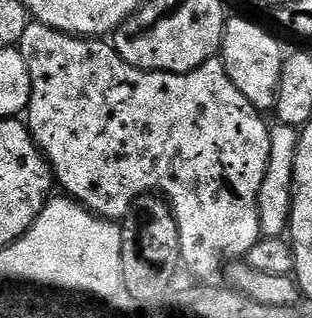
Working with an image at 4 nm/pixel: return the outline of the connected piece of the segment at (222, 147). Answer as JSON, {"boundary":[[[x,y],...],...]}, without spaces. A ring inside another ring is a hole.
{"boundary":[[[31,21],[28,24],[28,28],[24,28],[24,36],[19,40],[17,49],[21,50],[24,60],[28,64],[28,72],[32,76],[32,96],[30,97],[30,105],[28,107],[28,125],[30,128],[30,136],[37,144],[39,150],[46,157],[46,161],[50,163],[50,169],[52,171],[52,178],[55,183],[58,182],[63,186],[65,193],[74,201],[78,202],[82,206],[85,206],[87,210],[97,214],[99,218],[108,218],[111,220],[122,220],[131,213],[134,201],[143,194],[151,192],[157,192],[169,203],[171,212],[175,216],[176,224],[179,225],[180,234],[180,248],[182,249],[181,265],[190,269],[192,273],[199,274],[199,279],[210,280],[214,273],[221,271],[225,267],[226,263],[231,260],[241,259],[245,254],[252,249],[258,243],[259,238],[262,237],[262,229],[260,228],[260,212],[258,211],[258,197],[260,196],[260,184],[264,184],[264,172],[268,172],[268,160],[270,159],[270,126],[268,122],[265,122],[263,115],[253,106],[248,100],[248,96],[243,96],[240,92],[240,88],[236,88],[236,84],[232,84],[232,80],[228,80],[228,72],[224,68],[221,57],[209,58],[204,64],[200,64],[200,68],[196,68],[192,72],[187,74],[165,74],[164,72],[152,72],[151,70],[141,70],[136,68],[132,64],[128,64],[128,60],[124,60],[118,55],[118,51],[114,49],[113,45],[109,41],[99,40],[96,38],[83,38],[77,34],[65,34],[60,32],[56,28],[51,26],[45,26],[43,22]]]}

